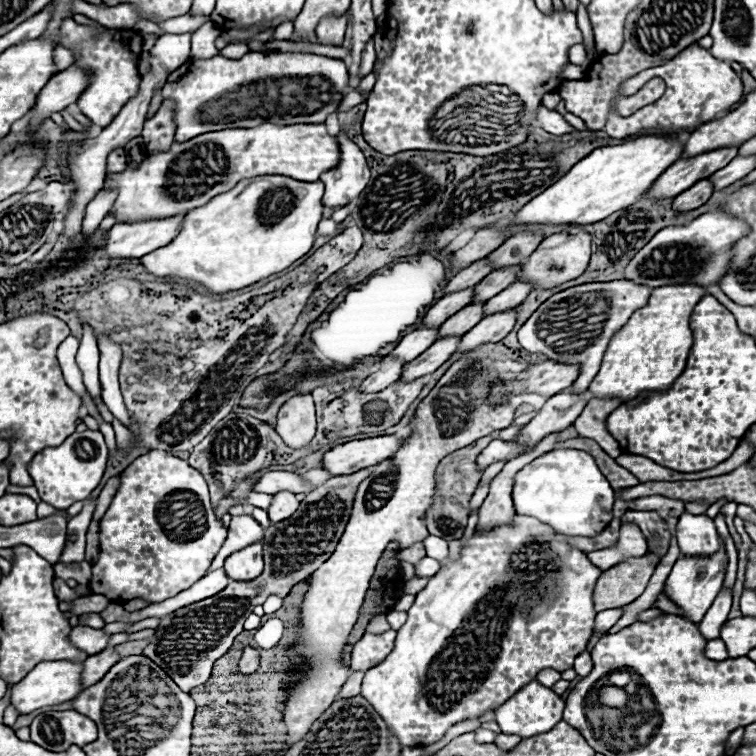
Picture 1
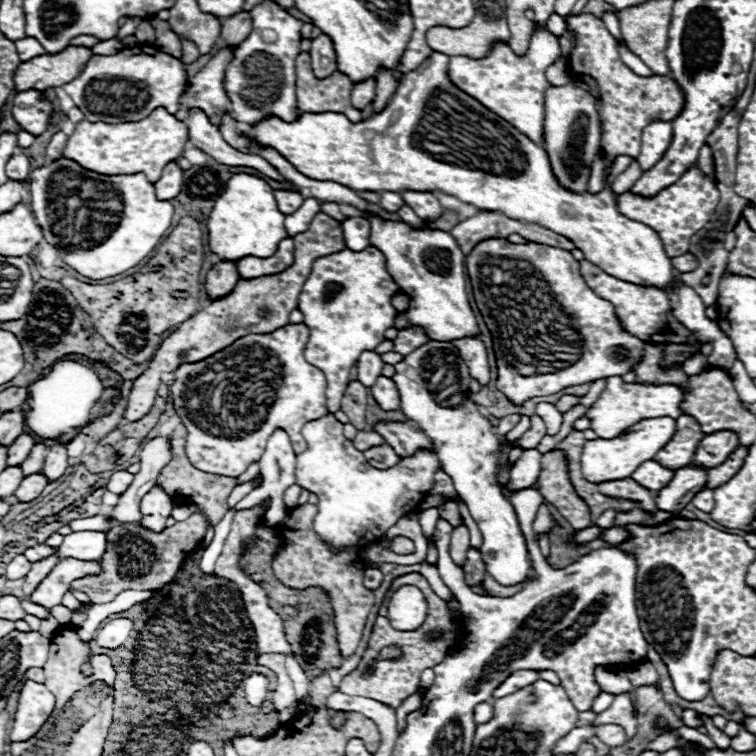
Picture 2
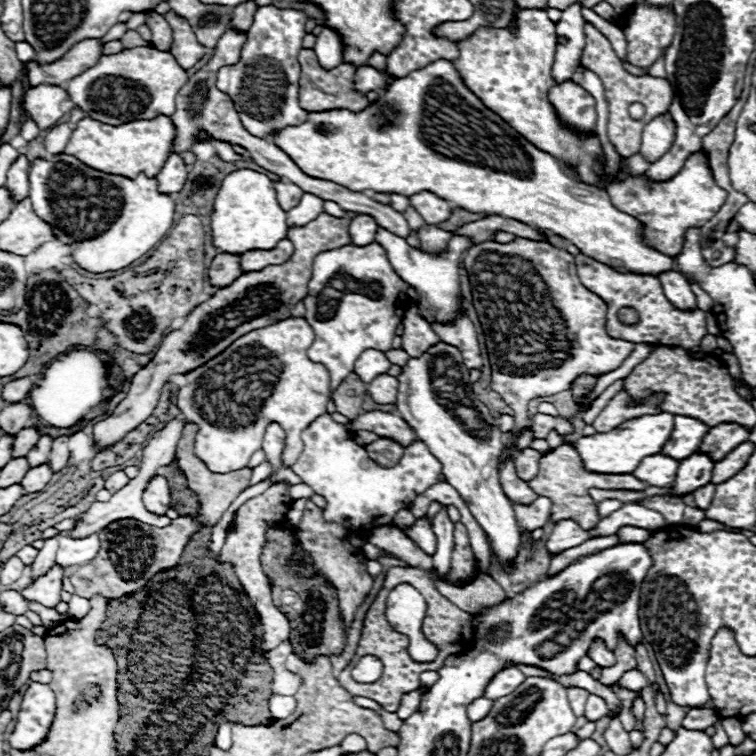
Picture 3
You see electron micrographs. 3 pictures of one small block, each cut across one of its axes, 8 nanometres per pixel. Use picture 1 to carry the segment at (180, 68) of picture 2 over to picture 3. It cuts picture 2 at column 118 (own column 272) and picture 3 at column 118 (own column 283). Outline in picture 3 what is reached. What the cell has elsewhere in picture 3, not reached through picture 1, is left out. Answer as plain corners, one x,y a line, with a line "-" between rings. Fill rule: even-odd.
138,46
148,48
148,64
144,64
142,70
142,58
136,58
138,54
132,54
132,48
122,50
118,54
100,56
100,60
88,68
84,74
72,78
66,88
70,100
84,112
92,112
92,120
100,120
106,124
126,124
132,120
148,120
158,114
172,116
176,106
174,98
176,92
188,82
188,74
184,68
178,66
176,58
168,52
160,52
150,46
-
142,72
148,76
142,76
-
140,78
148,78
148,84
138,82

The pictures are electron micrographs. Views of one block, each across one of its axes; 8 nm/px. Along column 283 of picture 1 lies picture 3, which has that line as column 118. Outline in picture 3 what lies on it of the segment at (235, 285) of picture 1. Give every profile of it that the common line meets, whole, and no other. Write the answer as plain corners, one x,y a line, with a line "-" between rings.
68,154
30,164
30,200
34,212
52,224
54,238
64,244
80,242
80,268
102,274
130,266
152,250
170,230
174,200
158,192
156,178
112,176
88,168

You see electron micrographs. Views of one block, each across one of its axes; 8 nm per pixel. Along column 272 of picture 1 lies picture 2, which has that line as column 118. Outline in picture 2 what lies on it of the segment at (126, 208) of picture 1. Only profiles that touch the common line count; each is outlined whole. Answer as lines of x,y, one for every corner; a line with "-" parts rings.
156,108
148,118
138,122
122,122
122,124
86,122
86,120
78,122
74,134
66,142
62,156
76,160
82,168
106,176
144,172
146,178
154,184
160,180
160,172
164,170
164,166
180,156
186,138
188,138
186,124
176,120
164,108

